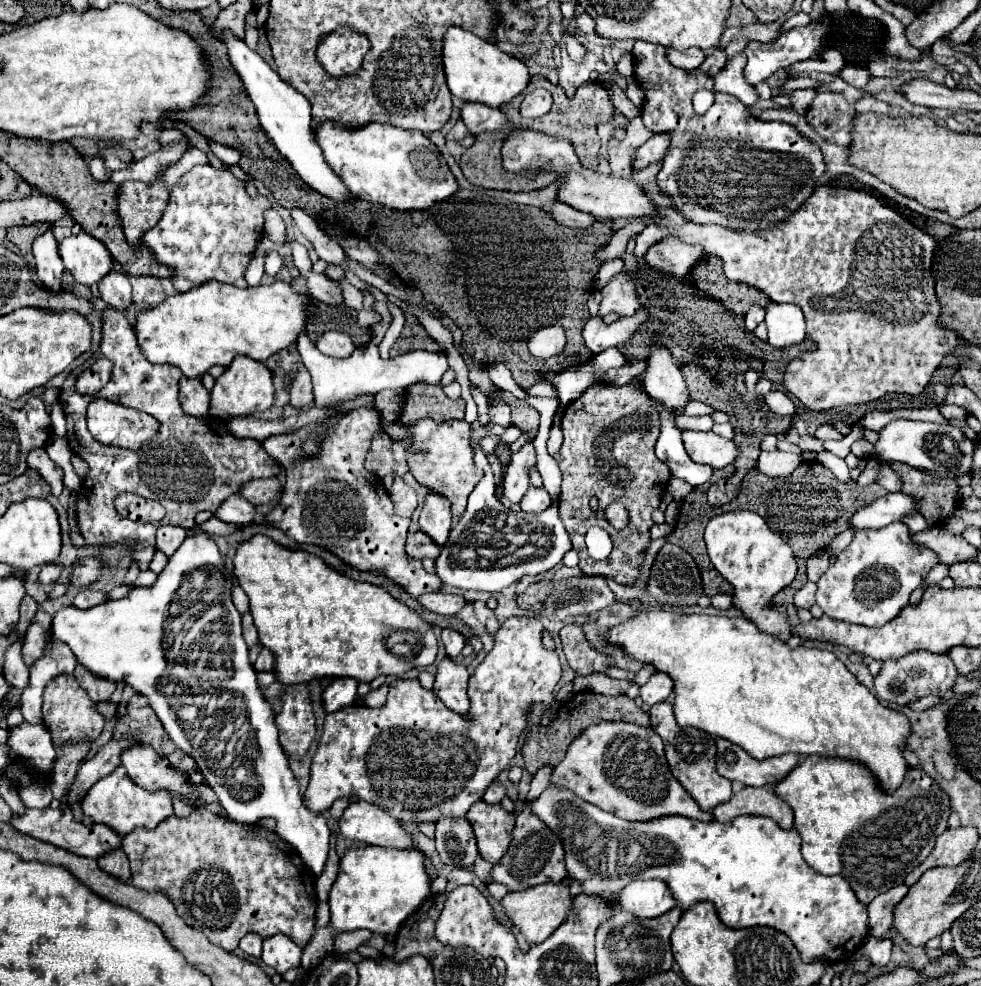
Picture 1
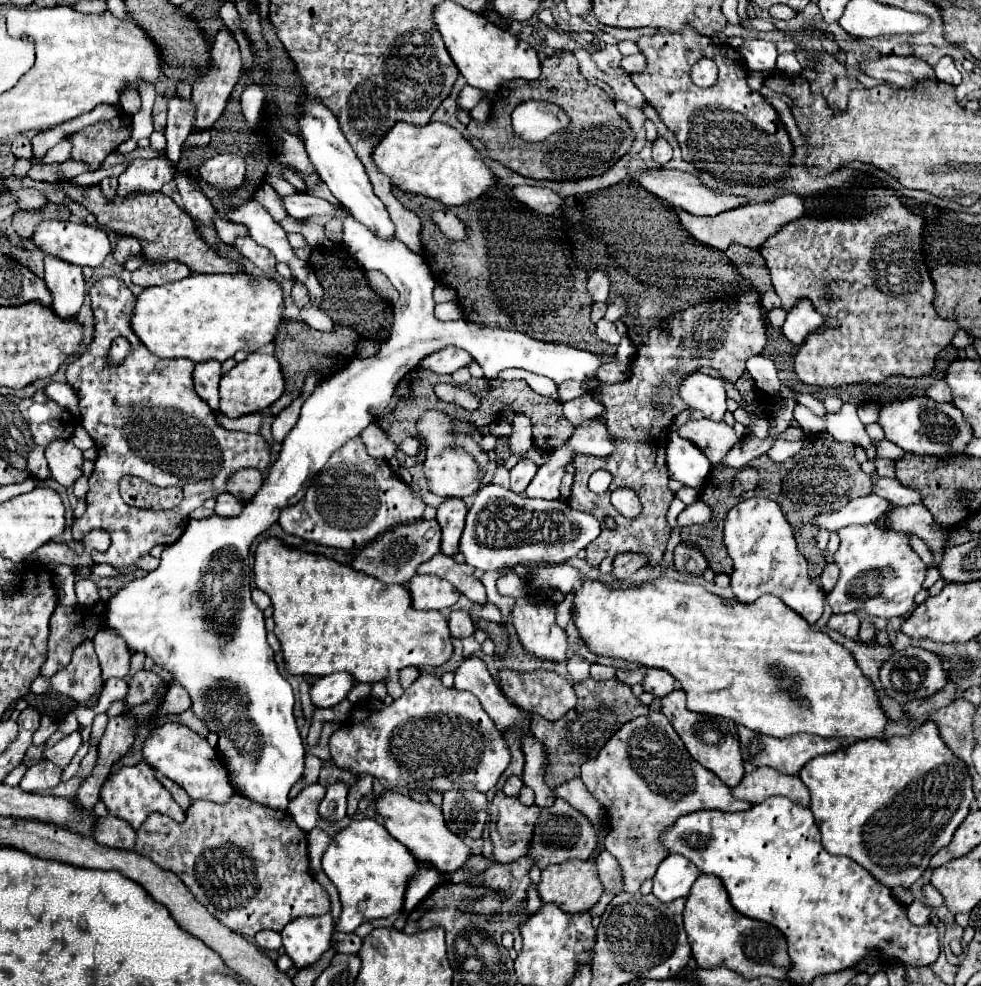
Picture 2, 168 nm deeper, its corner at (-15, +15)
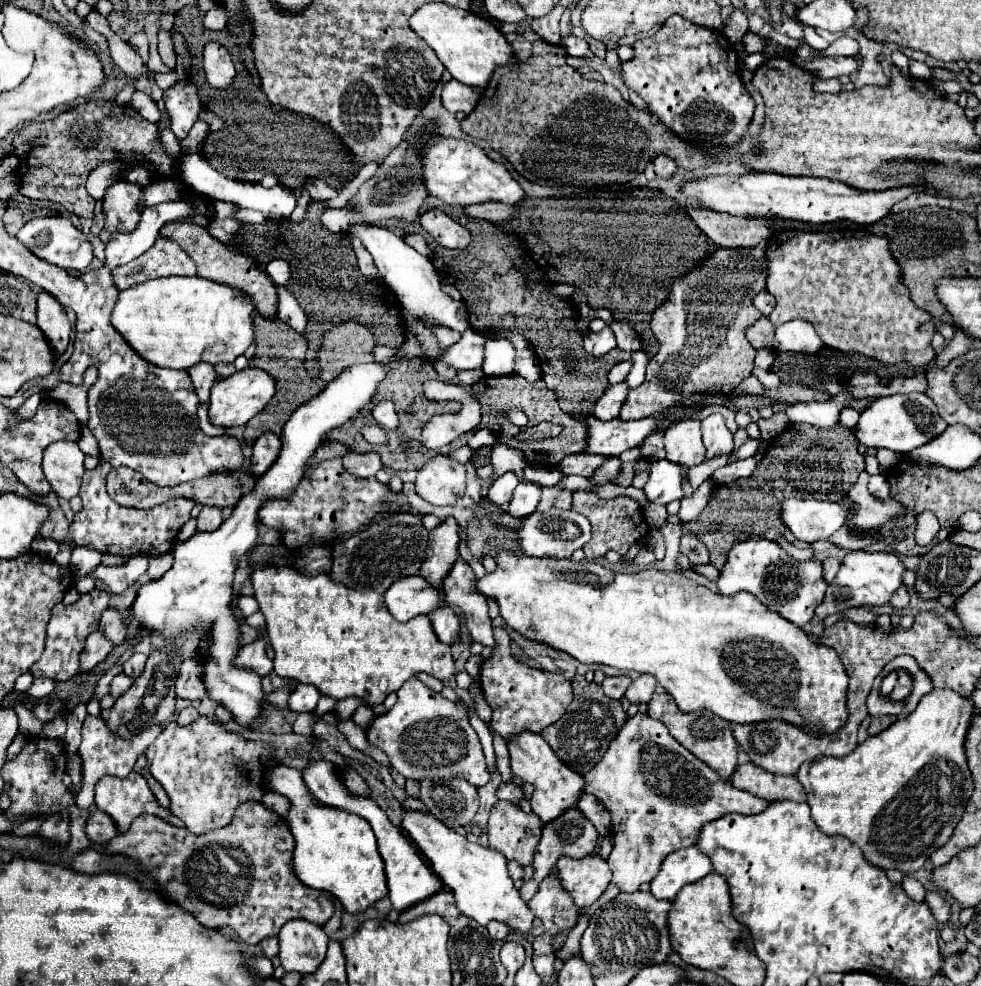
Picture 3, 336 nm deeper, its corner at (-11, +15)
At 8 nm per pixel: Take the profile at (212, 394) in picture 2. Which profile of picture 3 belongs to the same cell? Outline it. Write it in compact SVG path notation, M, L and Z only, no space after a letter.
M199 363L199 365L189 369L189 375L193 379L193 387L195 387L195 393L197 393L199 401L209 403L209 389L211 389L213 381L217 379L215 367L211 363Z

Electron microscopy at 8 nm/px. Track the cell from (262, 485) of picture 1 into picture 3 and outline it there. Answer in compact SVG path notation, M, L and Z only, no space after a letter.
M215 473L189 483L181 483L171 489L173 497L191 497L201 505L235 507L241 499L241 483L231 473Z

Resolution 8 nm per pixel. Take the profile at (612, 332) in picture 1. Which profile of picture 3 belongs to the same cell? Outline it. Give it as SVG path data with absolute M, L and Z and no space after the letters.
M605 327L599 333L587 331L587 335L583 337L583 341L585 341L585 345L583 345L585 351L589 355L593 355L593 357L601 357L601 355L609 353L615 347L615 335L613 335L613 331L609 327Z

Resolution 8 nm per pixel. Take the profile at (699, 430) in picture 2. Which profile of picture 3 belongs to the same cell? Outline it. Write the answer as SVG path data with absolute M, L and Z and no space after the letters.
M683 419L665 431L667 459L685 467L695 467L705 461L707 449L703 449L701 423L697 419Z

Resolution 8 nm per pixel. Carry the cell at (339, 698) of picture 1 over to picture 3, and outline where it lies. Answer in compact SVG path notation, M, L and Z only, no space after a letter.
M299 685L289 697L289 707L297 713L315 711L319 699L321 699L321 693L319 689L315 689L315 685Z

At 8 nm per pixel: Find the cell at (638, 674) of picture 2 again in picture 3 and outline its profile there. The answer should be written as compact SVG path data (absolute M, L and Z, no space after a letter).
M605 677L605 681L601 683L603 691L611 699L621 699L629 685L631 685L631 677Z

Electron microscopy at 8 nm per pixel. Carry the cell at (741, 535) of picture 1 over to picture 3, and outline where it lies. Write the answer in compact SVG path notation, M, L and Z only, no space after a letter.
M751 535L747 539L735 541L733 549L729 551L727 563L721 569L721 577L717 581L721 595L735 595L739 591L753 593L759 597L767 607L795 623L797 627L803 627L809 623L815 615L815 607L823 601L827 583L823 581L821 563L811 561L795 561L789 559L789 555L779 547L779 543Z

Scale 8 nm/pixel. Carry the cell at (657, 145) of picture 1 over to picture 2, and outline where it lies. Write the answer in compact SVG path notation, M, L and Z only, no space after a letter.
M659 137L657 143L653 143L653 161L663 167L671 159L671 155L673 155L671 145L663 137Z

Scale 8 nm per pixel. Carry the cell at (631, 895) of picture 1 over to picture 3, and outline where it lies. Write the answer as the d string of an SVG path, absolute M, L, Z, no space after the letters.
M697 847L679 849L671 853L671 857L665 857L663 867L651 881L651 893L657 899L673 901L673 897L677 897L683 885L695 883L711 871L713 867L709 857Z

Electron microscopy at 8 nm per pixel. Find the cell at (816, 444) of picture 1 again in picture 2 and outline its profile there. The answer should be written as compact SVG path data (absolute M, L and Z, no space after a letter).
M803 432L801 439L793 443L779 439L779 441L775 441L775 443L771 445L771 449L767 451L767 457L773 459L773 461L777 461L777 463L781 463L781 461L789 459L791 455L795 455L795 453L801 449L801 445L805 444L807 437L811 437L811 435L811 433Z

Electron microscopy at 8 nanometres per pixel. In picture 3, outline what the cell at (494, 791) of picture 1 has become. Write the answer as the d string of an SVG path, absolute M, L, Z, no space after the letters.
M513 781L501 783L499 789L497 789L497 797L499 797L499 799L505 799L505 801L511 801L511 803L519 803L519 801L525 797L523 785L517 785L517 783L513 783Z

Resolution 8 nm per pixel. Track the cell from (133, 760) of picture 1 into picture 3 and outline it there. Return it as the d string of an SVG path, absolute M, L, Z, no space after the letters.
M199 717L187 727L171 721L145 751L151 775L163 785L171 799L171 813L179 817L191 833L225 827L237 805L249 799L261 801L265 793L263 767L269 753L271 749L265 743L245 741L207 717Z

